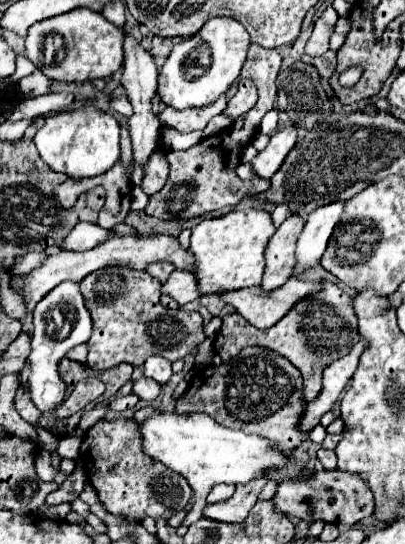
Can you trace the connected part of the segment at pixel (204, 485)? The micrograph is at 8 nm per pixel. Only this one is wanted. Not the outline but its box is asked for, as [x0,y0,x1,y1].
[139,413,313,525]

